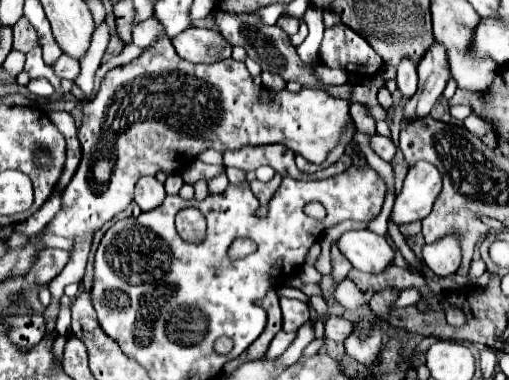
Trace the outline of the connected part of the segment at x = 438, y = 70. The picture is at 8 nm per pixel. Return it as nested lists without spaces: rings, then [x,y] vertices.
[[[433,44],[431,50],[423,56],[421,64],[417,66],[419,74],[419,88],[413,98],[403,108],[403,120],[401,124],[411,124],[419,118],[429,116],[431,108],[435,106],[437,98],[443,94],[445,84],[449,80],[447,70],[447,54],[441,44]]]

